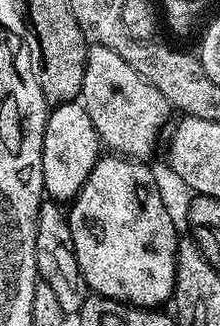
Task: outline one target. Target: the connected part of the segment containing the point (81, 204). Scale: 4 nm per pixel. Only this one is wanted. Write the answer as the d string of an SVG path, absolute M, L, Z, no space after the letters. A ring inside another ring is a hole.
M104 156L96 163L95 168L90 172L86 184L72 199L67 207L68 223L70 224L70 236L74 240L74 252L78 256L78 268L86 280L89 291L93 295L102 298L113 298L115 302L127 302L129 306L147 306L149 308L160 308L171 299L176 283L176 248L178 237L176 238L176 226L172 223L172 214L164 207L164 198L160 195L160 190L156 187L156 178L147 170L145 163L140 160L122 158L119 156Z

